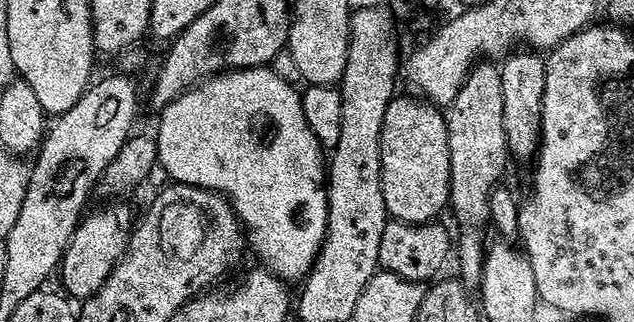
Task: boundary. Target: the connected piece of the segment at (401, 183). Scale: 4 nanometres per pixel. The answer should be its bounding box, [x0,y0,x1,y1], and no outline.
[380,96,450,222]

